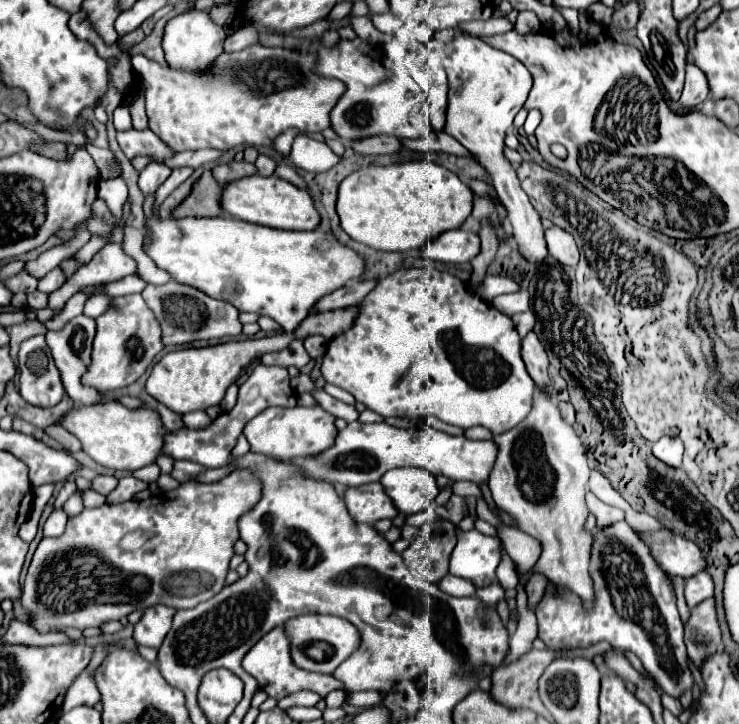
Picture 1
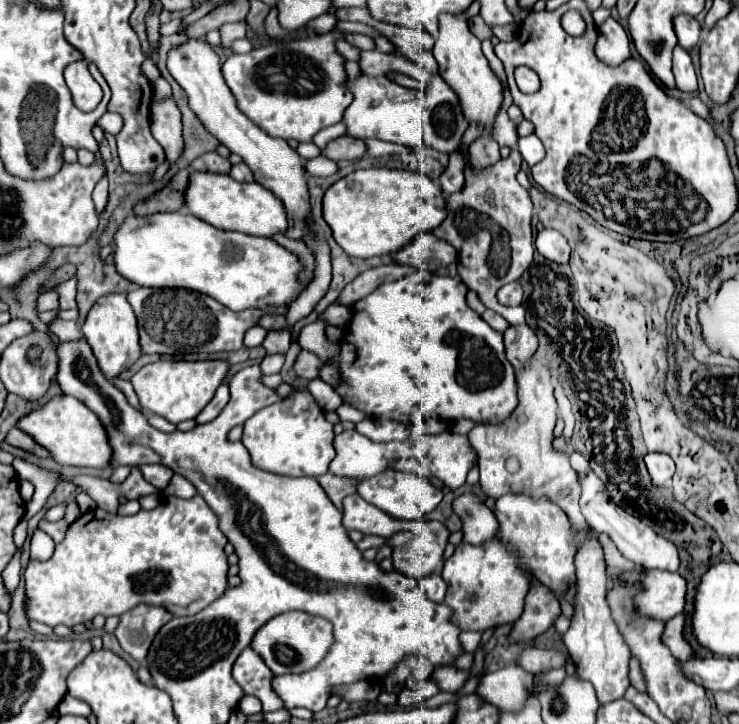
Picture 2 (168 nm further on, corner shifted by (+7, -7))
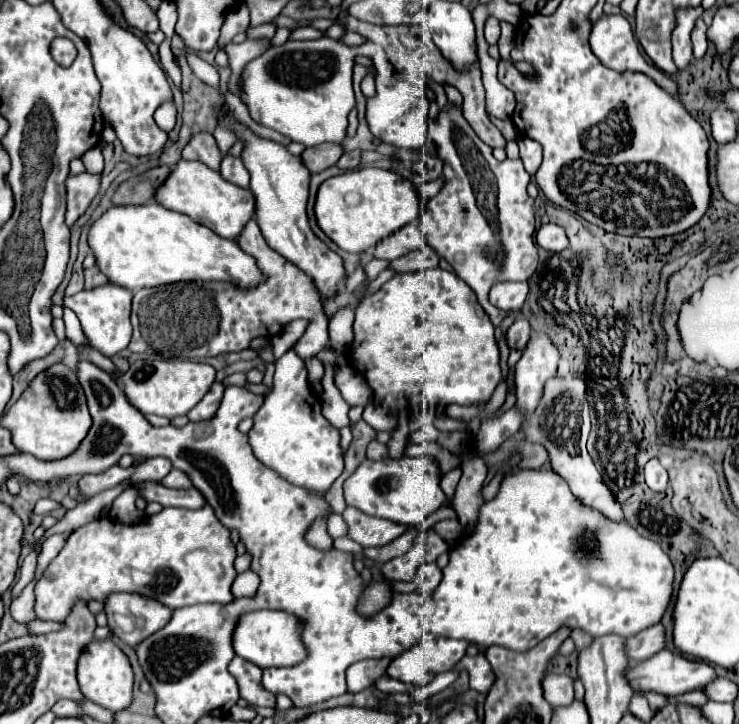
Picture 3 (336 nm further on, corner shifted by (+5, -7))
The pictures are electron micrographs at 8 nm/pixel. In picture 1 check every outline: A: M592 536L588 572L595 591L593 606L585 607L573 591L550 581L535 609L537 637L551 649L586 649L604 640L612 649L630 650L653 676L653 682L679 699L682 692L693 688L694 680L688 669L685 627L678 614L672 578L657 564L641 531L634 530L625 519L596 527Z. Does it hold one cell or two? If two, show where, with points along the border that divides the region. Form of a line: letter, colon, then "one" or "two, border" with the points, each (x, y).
A: one

